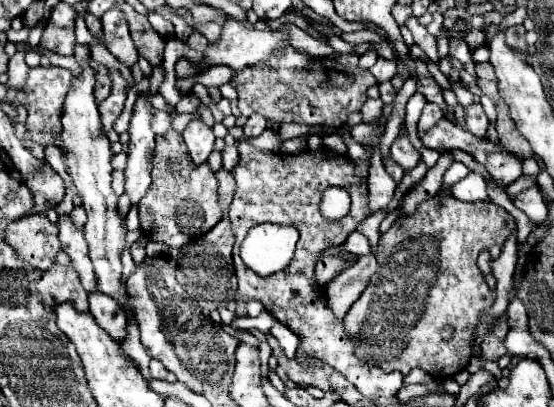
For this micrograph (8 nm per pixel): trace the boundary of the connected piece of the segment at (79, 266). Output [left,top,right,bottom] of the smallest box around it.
[57,215,99,293]

